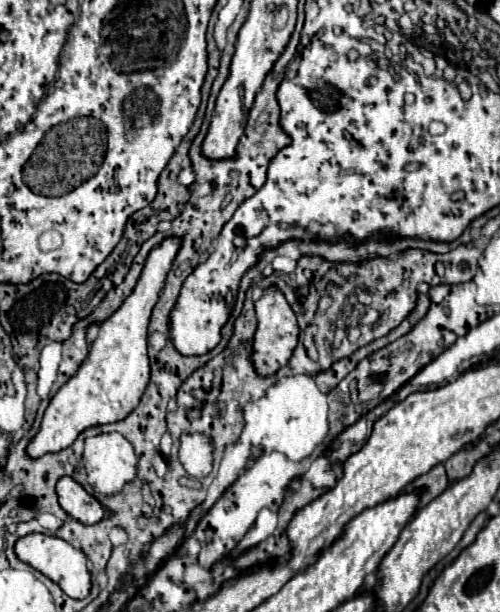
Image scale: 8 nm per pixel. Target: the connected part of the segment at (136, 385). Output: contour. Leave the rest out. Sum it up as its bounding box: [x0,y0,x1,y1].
[28,239,180,457]

